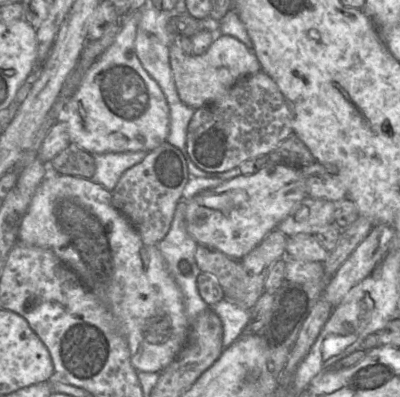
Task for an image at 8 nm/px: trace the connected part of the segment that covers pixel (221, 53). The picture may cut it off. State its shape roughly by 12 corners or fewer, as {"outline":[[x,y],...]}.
{"outline":[[216,34],[202,55],[169,49],[180,99],[193,109],[262,70],[253,49]]}

